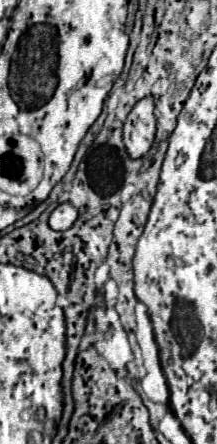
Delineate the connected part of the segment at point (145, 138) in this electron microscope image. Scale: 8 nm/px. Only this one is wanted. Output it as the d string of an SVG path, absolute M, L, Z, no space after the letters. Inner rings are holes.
M145 97L141 99L129 113L125 127L123 127L123 141L127 147L127 153L137 159L143 157L153 139L155 139L155 101L153 97Z

